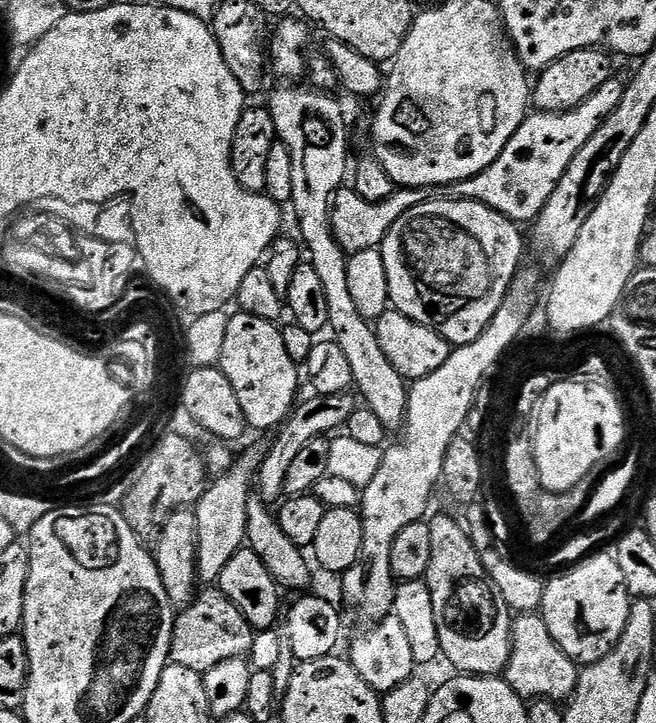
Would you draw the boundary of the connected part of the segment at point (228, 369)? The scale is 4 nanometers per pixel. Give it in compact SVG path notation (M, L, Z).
M241 311L228 317L218 366L226 378L230 378L230 386L234 386L234 394L238 394L247 427L252 430L275 429L283 424L297 403L296 391L300 388L300 380L302 384L301 369L292 361L290 354L286 354L284 333L276 327L271 320L254 318Z

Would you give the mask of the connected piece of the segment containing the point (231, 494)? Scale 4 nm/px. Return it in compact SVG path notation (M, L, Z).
M258 451L237 455L227 472L219 473L194 506L196 514L196 575L199 583L212 586L219 581L230 558L245 547L248 535L248 502L254 492L254 477L259 473L262 456Z

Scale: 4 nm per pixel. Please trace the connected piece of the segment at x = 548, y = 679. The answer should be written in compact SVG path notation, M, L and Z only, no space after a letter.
M539 611L517 615L512 622L512 653L508 655L508 665L502 679L520 695L525 702L533 700L554 700L564 702L571 697L580 677L581 669L554 642L550 626L546 626Z

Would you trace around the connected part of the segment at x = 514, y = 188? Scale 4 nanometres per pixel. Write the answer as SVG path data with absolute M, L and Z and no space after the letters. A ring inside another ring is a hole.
M613 78L598 86L598 90L594 90L594 94L586 98L586 102L570 110L533 111L518 126L518 130L498 158L481 173L451 185L451 195L462 200L476 200L479 204L490 206L508 220L535 221L546 206L546 202L550 202L550 194L554 194L558 182L562 182L574 154L578 154L578 150L582 150L582 146L590 142L590 134L594 134L594 130L598 130L598 126L602 126L604 119L612 113L614 106L622 102L625 87L623 79L620 81L619 78Z

